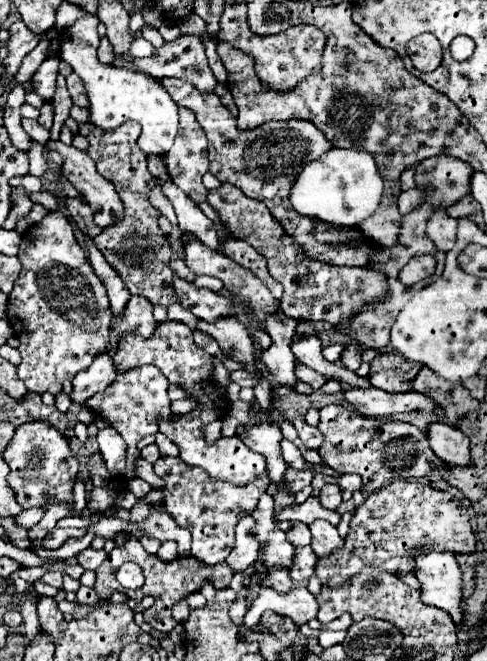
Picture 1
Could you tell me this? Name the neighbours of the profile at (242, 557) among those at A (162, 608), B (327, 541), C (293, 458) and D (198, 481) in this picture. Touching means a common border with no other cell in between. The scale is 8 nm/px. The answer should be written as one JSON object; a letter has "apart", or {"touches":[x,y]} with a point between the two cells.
{"A":{"touches":[229,567]},"B":"apart","C":"apart","D":{"touches":[235,535]}}

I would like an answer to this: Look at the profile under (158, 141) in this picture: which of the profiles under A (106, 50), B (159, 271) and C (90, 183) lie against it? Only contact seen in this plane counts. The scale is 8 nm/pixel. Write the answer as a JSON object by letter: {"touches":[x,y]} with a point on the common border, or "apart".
{"A":{"touches":[97,55]},"B":{"touches":[120,125]},"C":"apart"}

